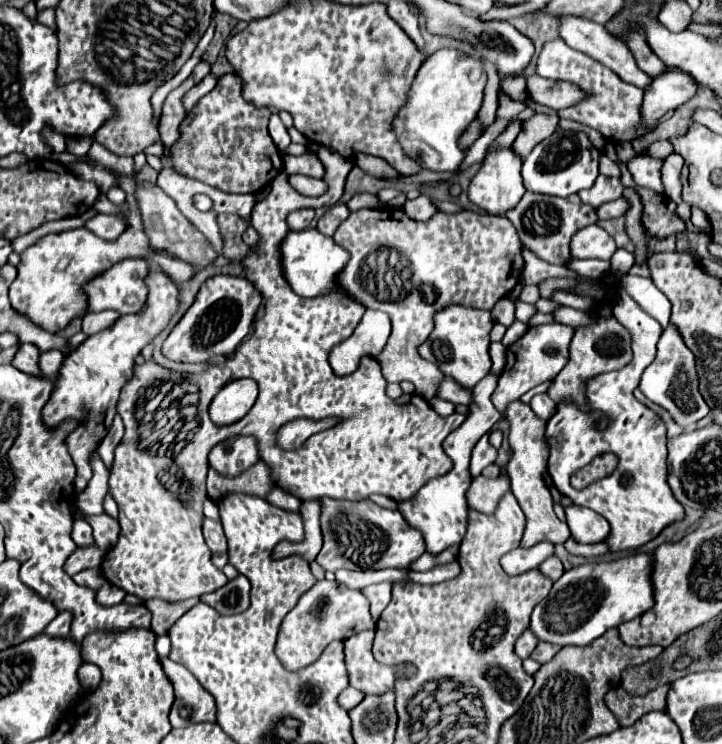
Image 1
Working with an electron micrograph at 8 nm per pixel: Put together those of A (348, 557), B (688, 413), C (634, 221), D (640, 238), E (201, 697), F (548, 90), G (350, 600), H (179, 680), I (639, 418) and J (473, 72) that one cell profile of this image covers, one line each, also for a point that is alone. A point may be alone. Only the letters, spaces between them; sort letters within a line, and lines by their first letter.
A
B
C D
E H
F
G
I
J

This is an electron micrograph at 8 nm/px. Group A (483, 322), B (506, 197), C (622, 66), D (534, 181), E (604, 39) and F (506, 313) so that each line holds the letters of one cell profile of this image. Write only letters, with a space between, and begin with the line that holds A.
A
B
C E
D
F

